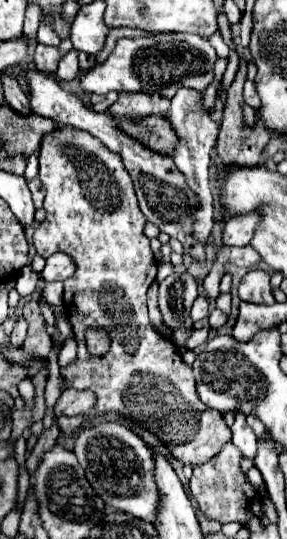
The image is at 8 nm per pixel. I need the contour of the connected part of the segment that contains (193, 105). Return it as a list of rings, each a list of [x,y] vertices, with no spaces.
[[[180,88],[176,92],[176,96],[172,98],[172,106],[170,106],[170,122],[174,124],[174,128],[178,128],[178,138],[182,140],[182,144],[178,144],[178,152],[174,156],[174,162],[178,166],[178,170],[186,176],[188,186],[200,196],[202,208],[194,214],[194,234],[198,236],[198,240],[206,242],[212,230],[212,192],[208,186],[208,166],[210,166],[210,150],[216,144],[218,138],[218,124],[212,122],[208,110],[202,106],[202,96],[204,92],[192,90],[192,88]]]

